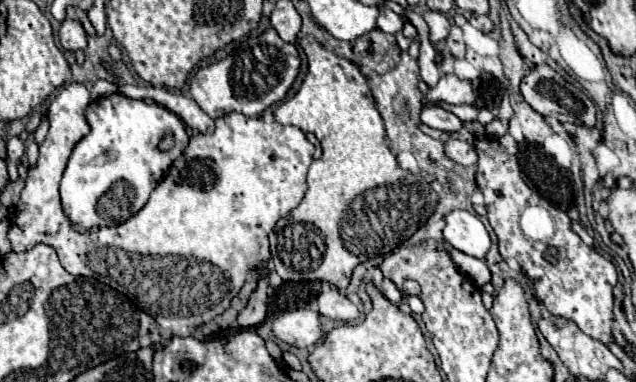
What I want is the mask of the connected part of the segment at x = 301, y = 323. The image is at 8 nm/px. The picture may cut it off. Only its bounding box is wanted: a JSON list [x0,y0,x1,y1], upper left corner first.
[272,306,320,348]

